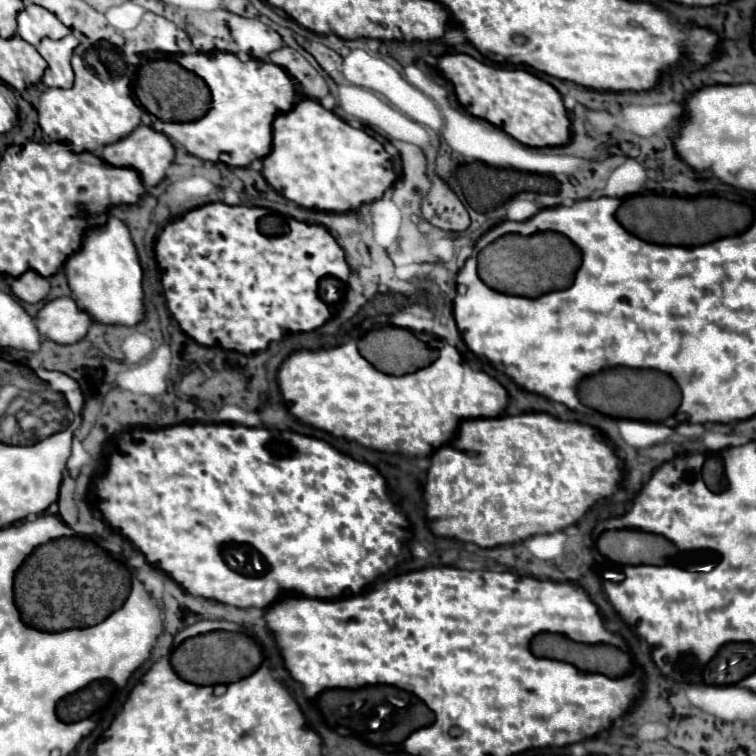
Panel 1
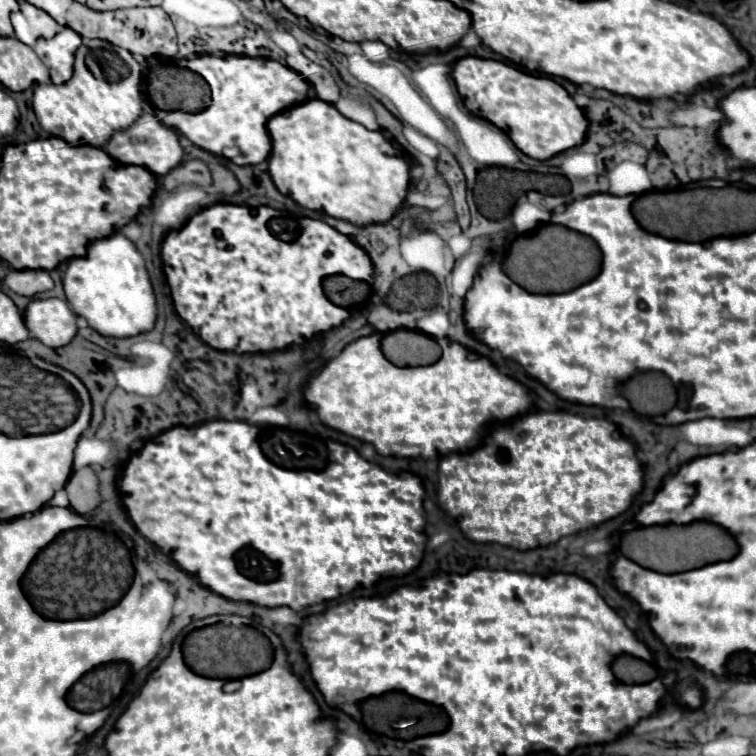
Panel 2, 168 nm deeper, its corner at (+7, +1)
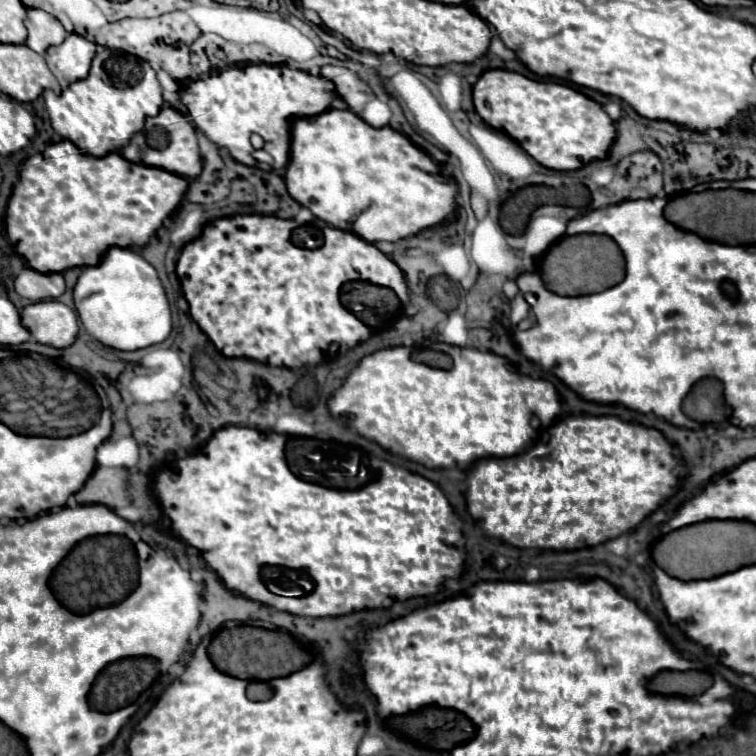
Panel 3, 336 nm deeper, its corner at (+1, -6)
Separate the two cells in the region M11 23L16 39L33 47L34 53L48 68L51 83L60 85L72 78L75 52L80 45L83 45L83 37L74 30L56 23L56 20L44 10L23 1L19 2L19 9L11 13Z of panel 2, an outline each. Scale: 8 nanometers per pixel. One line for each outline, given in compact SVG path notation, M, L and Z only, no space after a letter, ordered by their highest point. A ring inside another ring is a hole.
M23 1L19 2L19 9L11 13L11 23L16 39L30 47L34 47L39 38L53 38L62 30L44 10Z
M62 27L53 38L35 42L34 53L48 68L51 83L60 85L72 78L75 52L82 43L83 37L68 27Z

